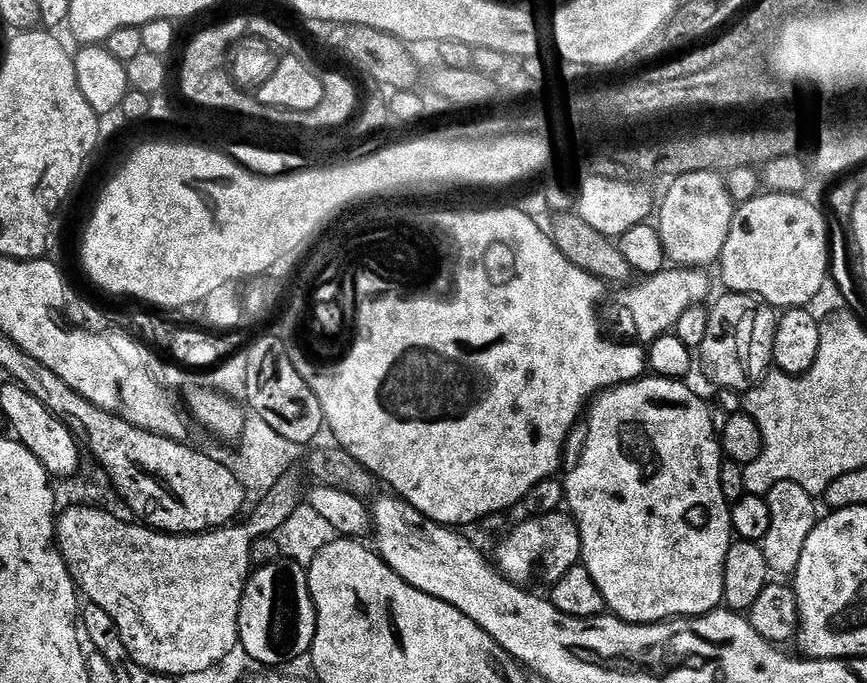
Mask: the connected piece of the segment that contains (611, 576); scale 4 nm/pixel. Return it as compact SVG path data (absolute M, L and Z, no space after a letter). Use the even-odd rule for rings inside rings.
M645 374L639 380L618 384L595 397L586 416L588 433L584 436L584 449L581 450L572 473L564 480L564 496L568 499L569 508L567 511L571 519L575 520L577 530L580 531L582 567L588 571L590 578L594 578L607 611L628 624L663 624L666 620L705 616L708 612L715 612L724 604L723 568L727 552L734 543L734 533L732 509L722 494L720 485L722 449L717 425L712 425L711 410L704 405L703 398L695 396L684 383L683 379L668 380L665 376Z

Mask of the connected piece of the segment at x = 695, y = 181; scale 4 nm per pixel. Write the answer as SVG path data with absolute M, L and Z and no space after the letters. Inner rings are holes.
M691 172L675 177L672 184L664 192L664 201L659 201L660 237L664 259L669 265L678 268L711 269L719 261L722 246L730 242L732 234L732 219L736 216L737 205L733 204L725 177L718 172Z

